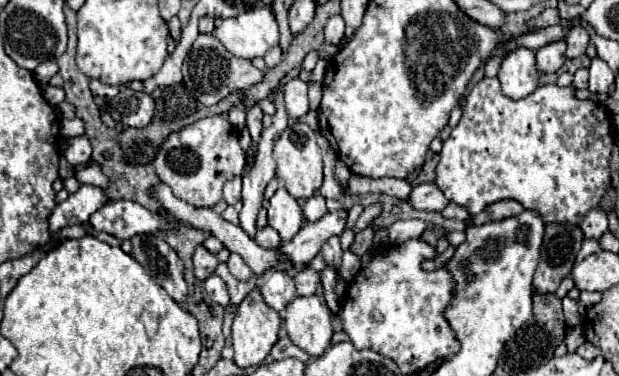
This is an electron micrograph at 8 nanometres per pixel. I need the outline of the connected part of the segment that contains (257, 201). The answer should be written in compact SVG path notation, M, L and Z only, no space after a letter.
M279 91L279 95L275 97L275 107L277 113L273 117L273 125L269 129L263 129L259 139L257 161L253 169L243 177L243 197L241 197L243 209L239 213L239 225L251 239L255 239L257 233L257 215L263 207L263 191L267 183L273 179L277 169L277 163L273 159L273 145L281 137L283 129L287 129L289 125L287 109L283 103L283 91Z

